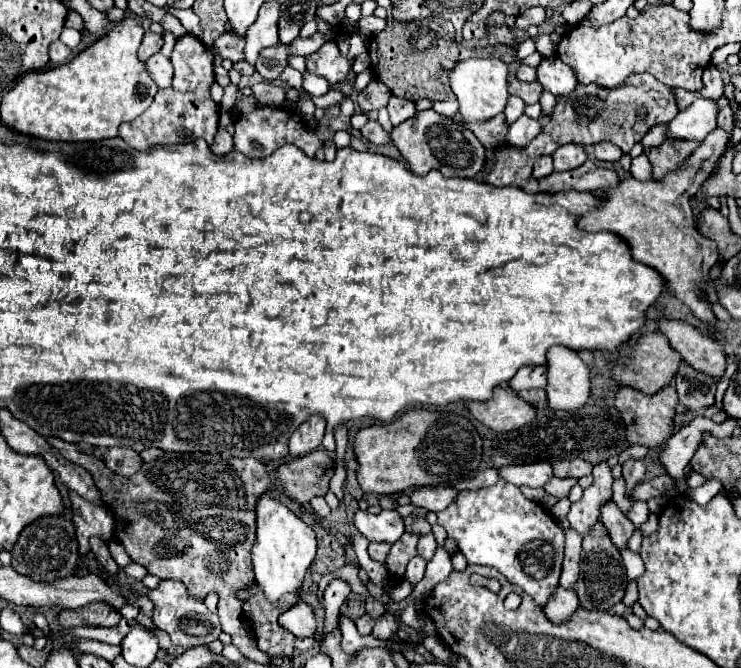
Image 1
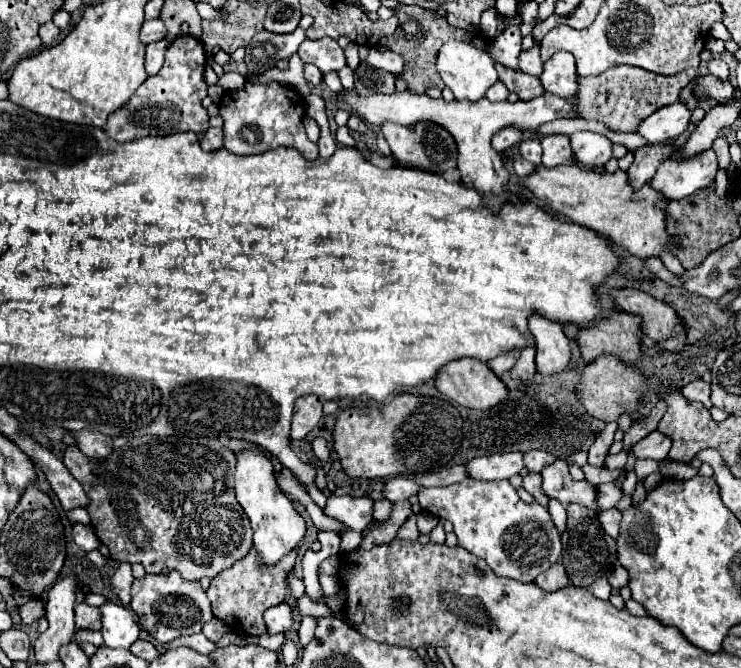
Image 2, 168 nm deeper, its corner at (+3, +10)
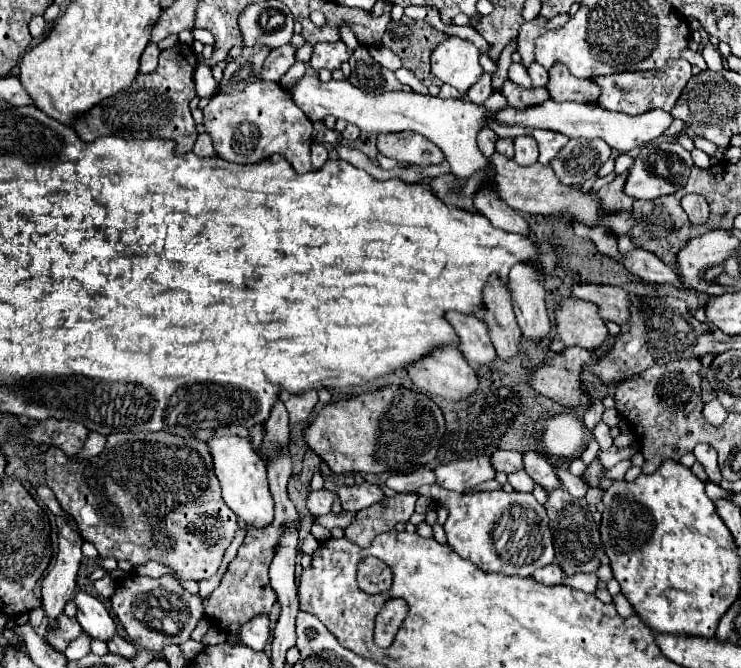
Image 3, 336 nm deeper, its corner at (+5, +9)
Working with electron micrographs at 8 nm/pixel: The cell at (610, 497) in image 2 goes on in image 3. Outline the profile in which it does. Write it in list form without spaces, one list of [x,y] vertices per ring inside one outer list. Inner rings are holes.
[[[557,469],[557,475],[559,475],[559,479],[561,479],[561,483],[565,485],[565,489],[573,495],[573,497],[577,497],[577,499],[583,499],[585,495],[587,495],[587,489],[589,489],[589,485],[581,479],[581,477],[575,477],[575,475],[571,475],[567,469]]]

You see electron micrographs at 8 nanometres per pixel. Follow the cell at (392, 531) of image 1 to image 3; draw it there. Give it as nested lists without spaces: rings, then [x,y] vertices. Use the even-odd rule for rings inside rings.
[[[321,489],[321,491],[309,491],[309,497],[307,497],[307,509],[311,511],[313,517],[319,517],[319,515],[327,515],[331,513],[331,507],[333,503],[339,499],[337,493],[333,491],[327,491],[327,489]]]

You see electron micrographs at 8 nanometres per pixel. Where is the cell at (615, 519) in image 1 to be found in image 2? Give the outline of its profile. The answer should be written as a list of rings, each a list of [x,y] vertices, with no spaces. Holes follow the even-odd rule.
[[[555,460],[543,468],[543,490],[549,498],[557,498],[561,504],[577,502],[599,514],[595,504],[595,486],[587,480],[575,482],[565,460]]]

